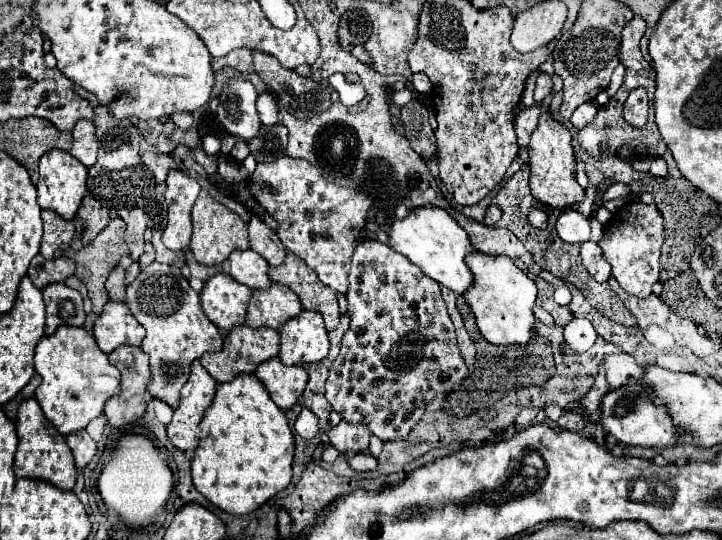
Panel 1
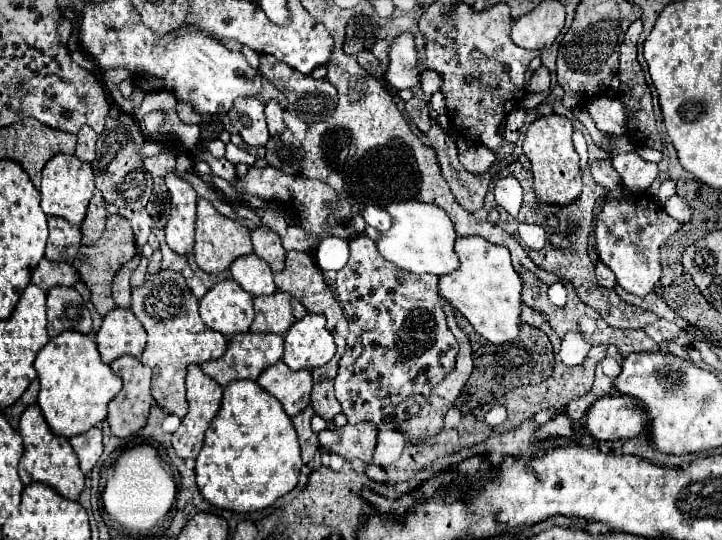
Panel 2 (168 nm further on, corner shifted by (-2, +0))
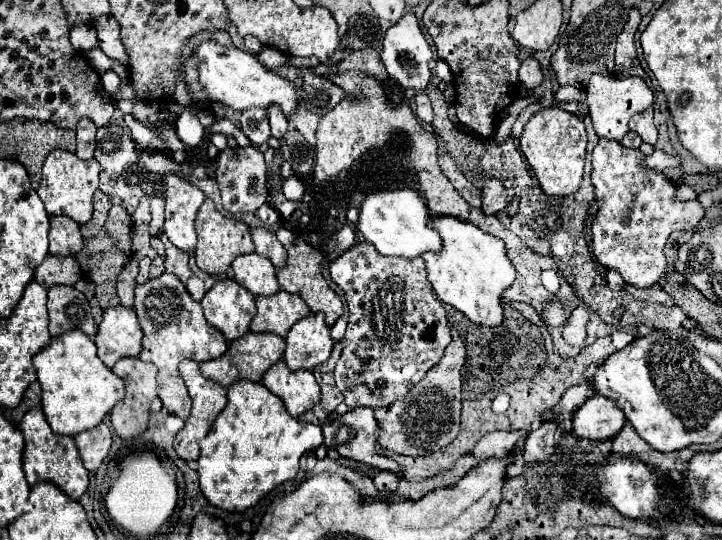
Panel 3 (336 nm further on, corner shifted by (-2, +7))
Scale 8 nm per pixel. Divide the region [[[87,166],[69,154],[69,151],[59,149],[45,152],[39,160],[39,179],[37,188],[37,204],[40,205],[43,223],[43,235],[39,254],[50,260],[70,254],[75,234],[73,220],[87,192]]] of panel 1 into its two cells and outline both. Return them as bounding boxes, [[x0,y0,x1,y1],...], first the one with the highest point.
[[37,149,87,221],[39,210,75,260]]

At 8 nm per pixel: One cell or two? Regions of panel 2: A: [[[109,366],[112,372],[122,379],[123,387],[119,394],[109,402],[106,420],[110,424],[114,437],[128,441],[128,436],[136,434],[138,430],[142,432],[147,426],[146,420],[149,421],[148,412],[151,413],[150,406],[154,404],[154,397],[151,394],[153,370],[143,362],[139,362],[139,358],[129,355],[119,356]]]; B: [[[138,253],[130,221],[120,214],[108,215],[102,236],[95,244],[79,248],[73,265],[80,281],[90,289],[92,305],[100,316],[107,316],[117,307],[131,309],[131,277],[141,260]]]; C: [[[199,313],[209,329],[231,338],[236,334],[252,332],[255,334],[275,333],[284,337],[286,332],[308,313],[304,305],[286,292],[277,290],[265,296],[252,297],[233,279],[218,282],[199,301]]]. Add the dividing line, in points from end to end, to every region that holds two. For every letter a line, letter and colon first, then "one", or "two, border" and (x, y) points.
A: one
B: two, border (137, 255), (126, 261), (113, 275), (110, 290), (113, 302), (117, 306)
C: two, border (254, 297), (252, 303), (254, 317), (249, 325), (249, 330)

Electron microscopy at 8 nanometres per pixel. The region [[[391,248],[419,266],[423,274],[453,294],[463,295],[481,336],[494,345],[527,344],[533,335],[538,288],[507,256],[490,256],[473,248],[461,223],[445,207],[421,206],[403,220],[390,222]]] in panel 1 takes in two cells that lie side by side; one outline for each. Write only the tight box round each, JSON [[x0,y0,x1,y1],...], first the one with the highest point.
[[387,205,477,295],[463,251,536,345]]

